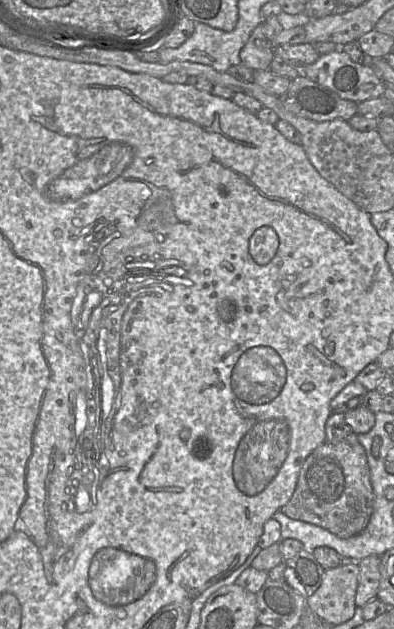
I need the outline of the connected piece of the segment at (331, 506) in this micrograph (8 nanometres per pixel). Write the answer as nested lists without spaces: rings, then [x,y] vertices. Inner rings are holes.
[[[354,432],[342,442],[324,442],[305,459],[294,493],[280,509],[291,519],[320,526],[343,539],[361,533],[373,510],[370,467],[366,451]]]

